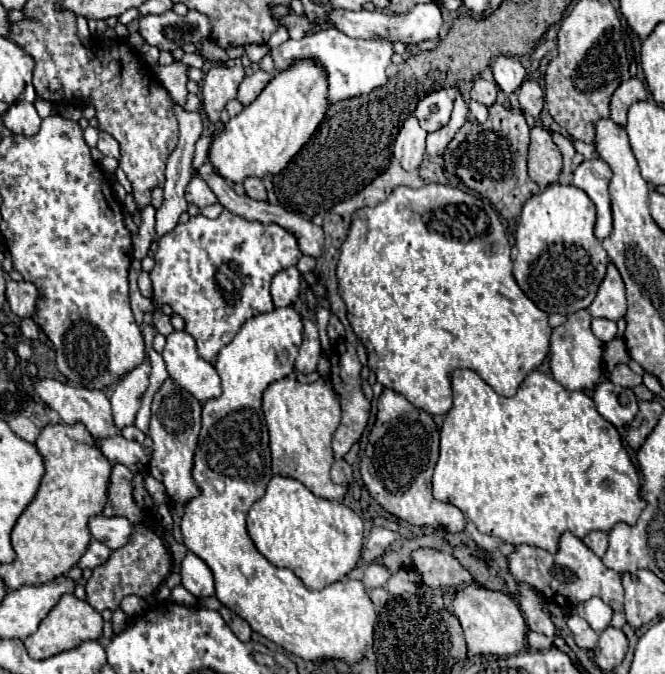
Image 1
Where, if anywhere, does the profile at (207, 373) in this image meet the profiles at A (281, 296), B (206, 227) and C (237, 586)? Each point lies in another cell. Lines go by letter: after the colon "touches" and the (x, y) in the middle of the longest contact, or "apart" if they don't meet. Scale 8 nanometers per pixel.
A: apart
B: touches (197, 347)
C: touches (220, 385)

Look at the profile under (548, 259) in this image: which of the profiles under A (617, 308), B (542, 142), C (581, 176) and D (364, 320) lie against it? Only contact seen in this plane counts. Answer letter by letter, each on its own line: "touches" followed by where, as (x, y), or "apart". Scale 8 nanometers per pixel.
A: touches (599, 285)
B: touches (549, 185)
C: touches (593, 205)
D: touches (523, 291)

